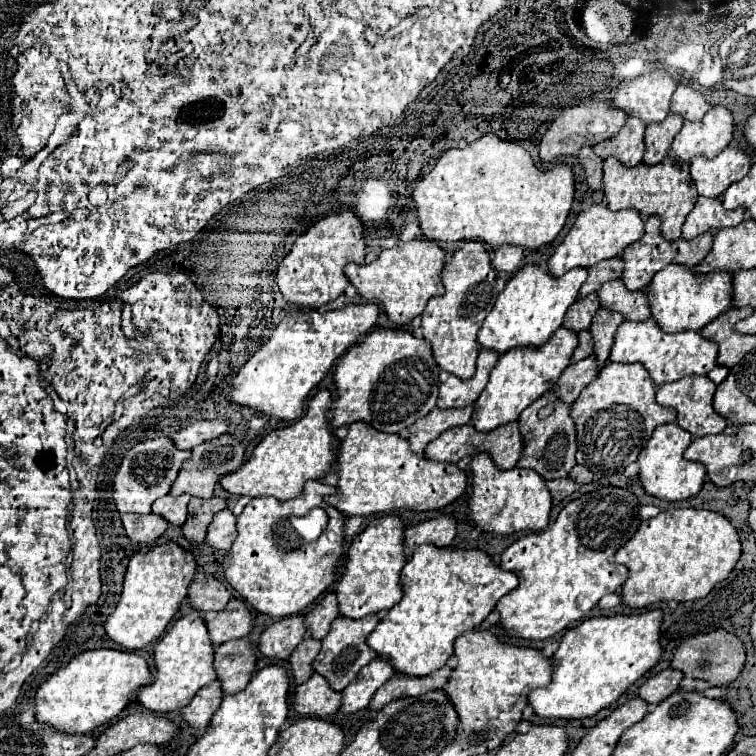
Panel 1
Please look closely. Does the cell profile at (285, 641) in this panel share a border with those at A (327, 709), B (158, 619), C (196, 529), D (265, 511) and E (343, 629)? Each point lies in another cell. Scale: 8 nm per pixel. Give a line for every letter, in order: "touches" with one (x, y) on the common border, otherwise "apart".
A: apart
B: apart
C: apart
D: touches (286, 615)
E: apart

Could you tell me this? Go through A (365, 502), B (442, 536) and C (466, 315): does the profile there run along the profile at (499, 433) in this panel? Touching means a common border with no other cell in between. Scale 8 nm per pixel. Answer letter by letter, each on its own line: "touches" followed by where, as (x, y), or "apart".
A: touches (438, 461)
B: apart
C: apart

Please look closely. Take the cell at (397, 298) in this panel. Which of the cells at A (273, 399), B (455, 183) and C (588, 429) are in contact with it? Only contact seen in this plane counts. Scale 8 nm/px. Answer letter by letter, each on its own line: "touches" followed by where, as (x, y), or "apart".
A: touches (376, 302)
B: touches (428, 239)
C: apart

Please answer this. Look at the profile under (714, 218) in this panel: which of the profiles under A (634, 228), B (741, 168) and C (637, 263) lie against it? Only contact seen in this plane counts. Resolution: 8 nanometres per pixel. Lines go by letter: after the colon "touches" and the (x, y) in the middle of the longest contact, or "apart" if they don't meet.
A: apart
B: touches (710, 197)
C: touches (697, 235)

